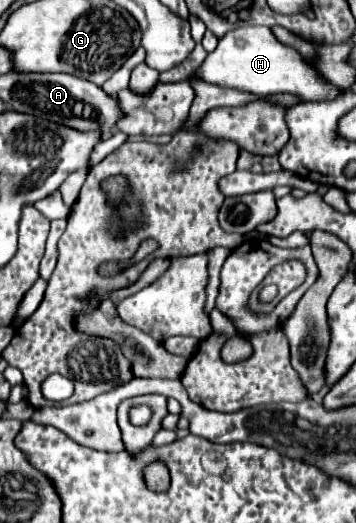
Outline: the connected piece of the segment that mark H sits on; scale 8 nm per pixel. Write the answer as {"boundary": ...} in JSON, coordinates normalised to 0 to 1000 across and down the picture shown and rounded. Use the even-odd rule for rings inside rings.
{"boundary":[[[753,52],[652,55],[612,78],[612,90],[596,101],[584,101],[573,120],[539,143],[579,147],[579,155],[624,166],[697,170],[702,178],[725,182],[826,178],[843,182],[854,193],[916,193],[955,178],[955,170],[938,170],[927,159],[888,147],[882,128],[865,124],[831,94],[775,78]]]}

